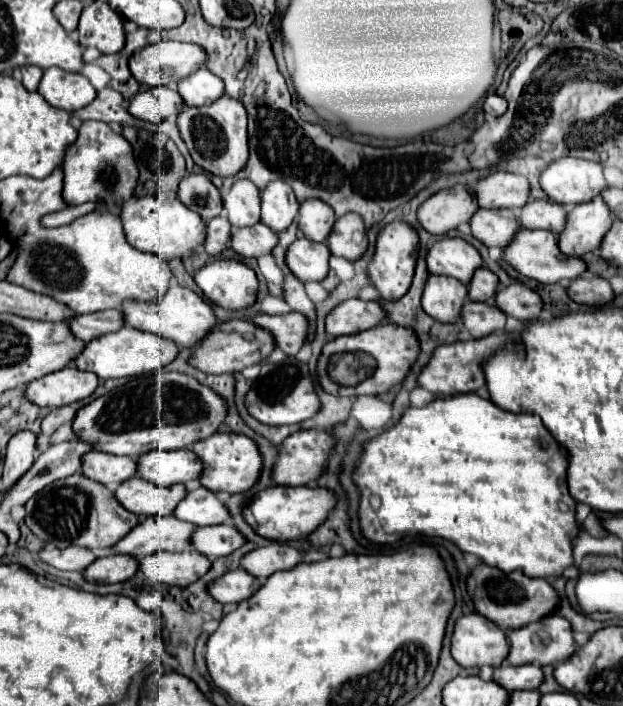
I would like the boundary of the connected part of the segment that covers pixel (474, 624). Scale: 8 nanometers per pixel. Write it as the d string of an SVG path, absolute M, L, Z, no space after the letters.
M468 613L454 623L450 653L462 667L496 667L508 655L508 641L492 621L478 613Z

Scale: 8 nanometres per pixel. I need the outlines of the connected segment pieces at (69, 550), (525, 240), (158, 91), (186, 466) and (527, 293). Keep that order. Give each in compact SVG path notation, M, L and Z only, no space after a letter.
M72 545L64 549L55 547L52 551L42 549L38 555L44 563L48 563L56 569L62 569L62 571L82 571L96 559L96 555L90 549L72 547Z
M518 229L518 233L512 237L512 241L502 249L502 261L510 263L518 273L522 273L528 279L534 279L538 283L558 283L558 281L570 281L576 275L582 275L586 271L586 265L580 257L568 257L556 249L556 235L548 231L530 231L530 229Z
M146 87L140 89L128 105L128 111L150 123L162 123L168 117L176 117L184 109L182 97L170 87Z
M154 449L144 453L136 461L140 479L152 481L160 487L168 487L174 483L182 483L188 491L200 487L200 459L194 457L190 449L176 449L176 451L160 451Z
M512 283L496 291L494 301L502 313L506 313L508 317L516 317L520 321L536 319L542 311L542 299L538 297L538 293L520 283Z

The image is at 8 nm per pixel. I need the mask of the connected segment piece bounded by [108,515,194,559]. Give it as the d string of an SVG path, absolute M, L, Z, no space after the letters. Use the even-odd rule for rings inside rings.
M150 515L140 521L126 537L122 537L122 541L110 547L108 553L122 553L140 559L158 551L186 551L188 533L192 533L192 529L194 525L176 521L172 515Z

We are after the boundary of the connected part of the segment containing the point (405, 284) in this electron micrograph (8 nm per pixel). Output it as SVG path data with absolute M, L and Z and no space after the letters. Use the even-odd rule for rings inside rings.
M392 221L378 233L374 255L368 263L368 277L384 301L396 301L410 289L416 265L416 247L418 247L416 231L402 221Z

